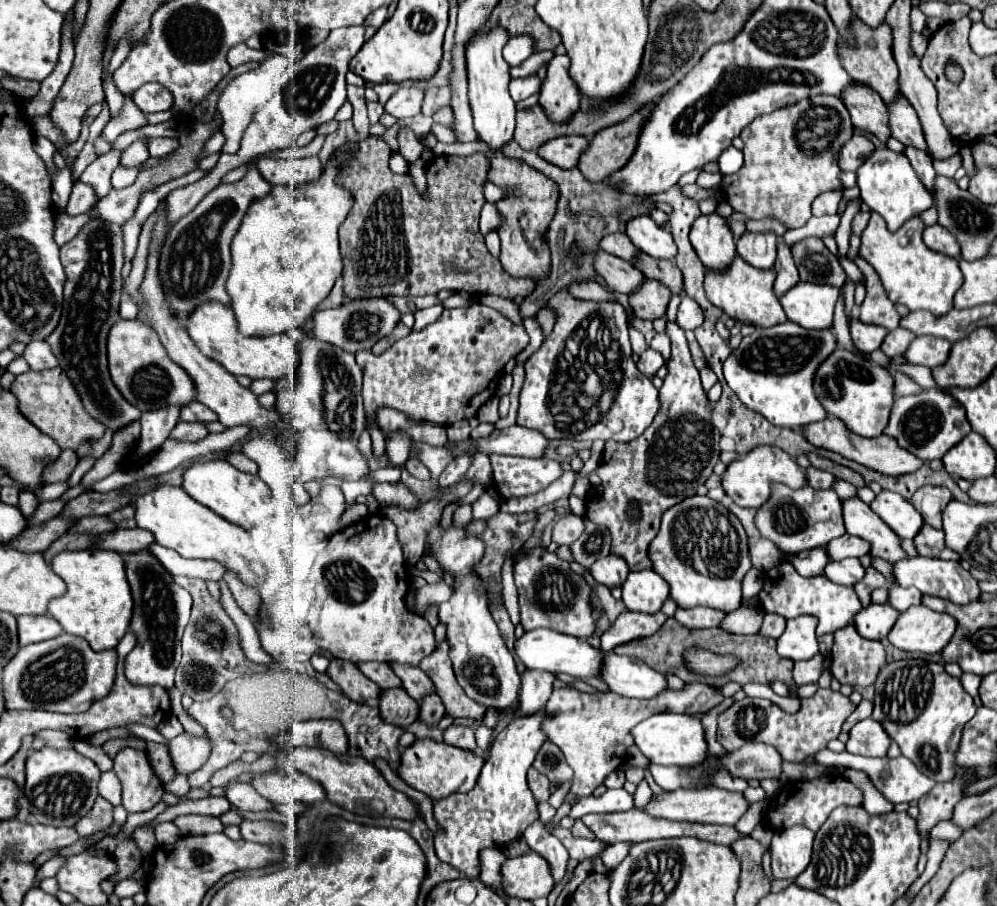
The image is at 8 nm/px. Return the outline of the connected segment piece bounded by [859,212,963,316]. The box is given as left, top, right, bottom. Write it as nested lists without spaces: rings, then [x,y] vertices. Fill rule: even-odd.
[[[871,212],[871,220],[861,234],[859,256],[875,268],[887,292],[887,298],[893,304],[903,304],[911,312],[929,310],[937,316],[943,316],[945,312],[949,312],[949,308],[953,308],[953,296],[957,288],[961,288],[963,276],[955,258],[933,252],[925,246],[921,238],[923,226],[925,224],[921,222],[921,218],[913,216],[897,232],[889,232],[885,220],[879,214]]]

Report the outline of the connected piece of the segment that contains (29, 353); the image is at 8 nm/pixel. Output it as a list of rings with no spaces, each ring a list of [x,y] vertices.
[[[37,340],[27,344],[23,358],[27,360],[27,364],[31,366],[31,370],[51,370],[57,366],[57,360],[53,356],[53,352],[49,352],[49,346],[45,344],[45,340]]]

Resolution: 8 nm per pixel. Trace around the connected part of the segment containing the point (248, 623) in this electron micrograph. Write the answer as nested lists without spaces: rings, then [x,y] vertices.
[[[221,580],[219,583],[221,603],[239,631],[241,646],[247,658],[261,665],[273,663],[273,658],[261,648],[259,636],[252,619],[237,606],[225,581]]]

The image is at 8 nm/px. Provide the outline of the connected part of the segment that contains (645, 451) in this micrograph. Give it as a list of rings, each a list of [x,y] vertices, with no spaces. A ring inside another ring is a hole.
[[[669,322],[667,336],[671,338],[673,360],[667,364],[669,374],[659,390],[661,408],[653,424],[633,442],[605,442],[603,460],[597,468],[601,488],[585,510],[585,516],[591,522],[609,528],[613,538],[611,552],[625,558],[633,572],[653,566],[647,548],[659,532],[663,512],[697,494],[697,488],[713,474],[721,454],[721,432],[711,424],[711,410],[707,408],[709,398],[707,392],[703,392],[699,372],[693,366],[685,332],[675,322]],[[631,502],[639,506],[639,518],[629,516]]]

